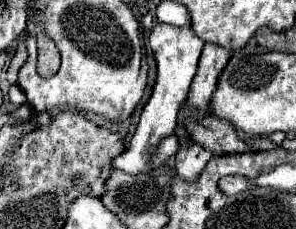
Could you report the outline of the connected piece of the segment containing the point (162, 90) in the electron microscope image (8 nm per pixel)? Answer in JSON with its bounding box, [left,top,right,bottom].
[114,23,204,175]

